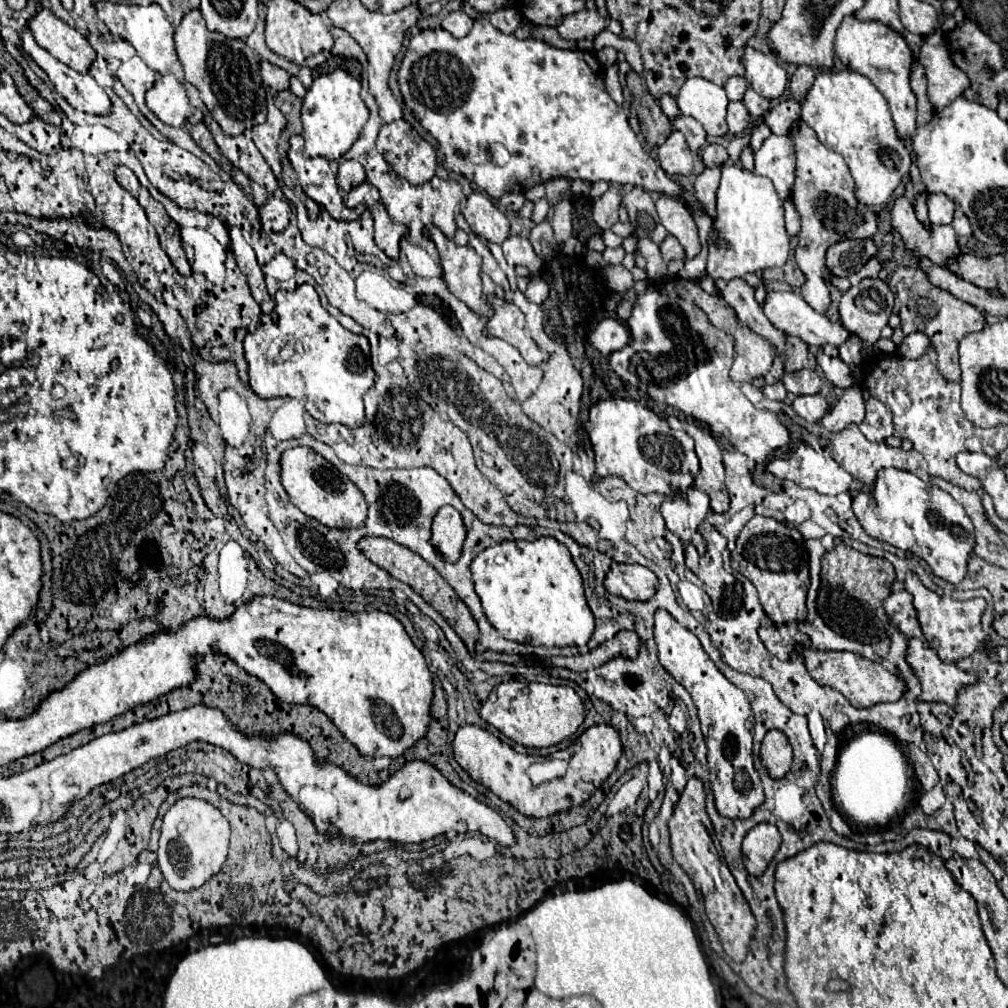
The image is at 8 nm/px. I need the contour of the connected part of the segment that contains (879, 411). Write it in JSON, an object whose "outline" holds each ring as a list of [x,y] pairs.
{"outline":[[[870,397],[866,401],[866,417],[860,423],[860,431],[866,439],[872,441],[886,441],[894,433],[892,413],[886,409],[886,405],[880,399]]]}

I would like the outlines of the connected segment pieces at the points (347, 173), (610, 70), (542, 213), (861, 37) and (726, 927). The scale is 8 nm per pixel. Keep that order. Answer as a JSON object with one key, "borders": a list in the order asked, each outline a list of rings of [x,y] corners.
{"borders":[[[[342,161],[340,167],[338,167],[336,179],[338,179],[340,189],[344,193],[348,193],[348,191],[352,191],[354,187],[358,187],[358,185],[362,185],[366,181],[366,171],[356,161]]],[[[614,64],[606,69],[604,83],[608,94],[612,97],[618,106],[622,106],[624,103],[624,97],[618,77],[617,64]]],[[[540,199],[534,203],[534,211],[532,211],[532,221],[534,223],[542,223],[548,215],[548,201],[546,199]]],[[[848,15],[836,31],[834,53],[846,67],[866,75],[878,87],[878,91],[888,101],[898,137],[912,139],[916,135],[916,95],[910,87],[910,69],[914,55],[904,37],[884,23],[860,21],[854,15]]],[[[696,777],[688,779],[686,789],[680,795],[680,801],[674,807],[674,815],[668,823],[668,827],[670,827],[672,855],[674,855],[676,863],[688,873],[694,887],[700,891],[700,895],[704,899],[704,911],[706,911],[710,923],[714,925],[714,931],[720,937],[720,943],[722,943],[726,955],[736,963],[744,961],[746,953],[748,953],[750,939],[756,929],[756,919],[754,919],[742,891],[738,889],[732,873],[728,871],[728,865],[724,863],[720,841],[714,833],[712,821],[704,807],[704,789],[702,789],[700,779],[696,779]]]]}

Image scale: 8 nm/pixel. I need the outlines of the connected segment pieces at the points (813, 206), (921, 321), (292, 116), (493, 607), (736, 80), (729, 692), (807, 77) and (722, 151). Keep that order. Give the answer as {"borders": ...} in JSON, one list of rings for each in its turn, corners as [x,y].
{"borders":[[[[800,121],[800,125],[796,123],[790,135],[796,149],[796,183],[792,187],[792,201],[796,205],[796,211],[802,217],[802,229],[800,229],[798,247],[796,247],[796,263],[800,271],[806,275],[806,283],[802,285],[800,293],[814,311],[826,315],[832,303],[830,291],[824,283],[824,273],[826,273],[824,257],[828,247],[844,239],[872,237],[878,231],[880,219],[870,207],[864,207],[864,203],[856,199],[854,195],[856,185],[842,155],[824,147],[816,139],[816,133],[812,131],[812,127],[808,127],[804,121]]],[[[898,267],[892,273],[892,287],[890,291],[896,297],[894,313],[902,319],[902,329],[908,335],[910,331],[922,331],[932,341],[938,353],[938,371],[948,381],[960,381],[960,365],[958,365],[958,343],[964,335],[982,331],[986,325],[984,313],[976,307],[956,299],[948,291],[934,287],[926,273],[920,267]]],[[[280,91],[274,97],[276,107],[284,113],[284,117],[288,119],[288,127],[286,127],[286,135],[294,135],[300,133],[300,107],[302,107],[302,99],[298,99],[296,95],[292,95],[292,91]]],[[[554,537],[536,541],[502,541],[484,549],[470,565],[476,593],[494,629],[518,643],[546,647],[582,647],[594,631],[582,577],[566,545]]],[[[730,77],[724,85],[726,89],[726,95],[730,101],[742,101],[742,95],[744,91],[748,89],[748,81],[744,77]]],[[[658,609],[654,617],[654,641],[662,667],[690,693],[698,709],[698,719],[708,747],[710,783],[718,813],[728,819],[752,817],[752,811],[764,803],[764,789],[752,761],[754,713],[748,697],[718,671],[714,661],[702,649],[698,637],[664,609]]],[[[800,65],[800,67],[796,69],[796,73],[792,75],[792,79],[790,79],[790,95],[796,97],[796,99],[802,99],[804,93],[808,91],[808,87],[810,87],[812,81],[814,81],[814,75],[816,75],[816,71],[814,71],[812,67]]],[[[710,143],[704,147],[702,151],[702,161],[706,167],[720,167],[728,161],[728,151],[724,145],[718,145],[718,143]]]]}

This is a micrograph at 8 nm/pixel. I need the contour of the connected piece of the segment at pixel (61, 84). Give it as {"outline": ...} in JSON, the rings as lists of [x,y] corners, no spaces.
{"outline":[[[28,23],[22,29],[22,49],[30,55],[40,69],[46,71],[48,79],[54,83],[54,89],[76,109],[84,113],[104,115],[110,109],[110,99],[106,91],[92,79],[92,75],[80,75],[68,65],[60,63],[56,57],[48,55],[38,43],[32,39],[32,31],[28,31]]]}

